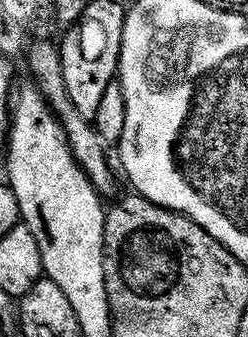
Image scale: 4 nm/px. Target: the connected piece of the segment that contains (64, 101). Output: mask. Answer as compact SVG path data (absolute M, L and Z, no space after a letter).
M34 42L28 48L29 71L32 82L41 90L41 96L49 102L49 108L61 123L65 130L65 139L69 143L71 153L75 161L85 170L85 176L93 183L98 193L106 193L113 187L113 171L109 168L109 159L105 156L106 144L97 136L97 131L90 120L83 118L71 105L71 97L67 97L67 85L63 85L63 65L61 64L61 52L56 46L49 43Z

